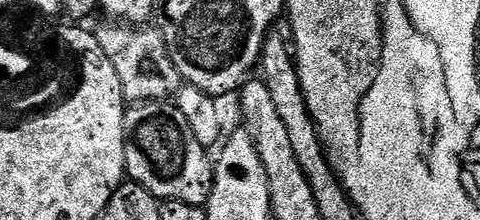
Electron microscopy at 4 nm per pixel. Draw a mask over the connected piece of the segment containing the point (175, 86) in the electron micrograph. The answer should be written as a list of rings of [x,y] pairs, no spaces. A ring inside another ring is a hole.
[[[106,23],[96,29],[96,36],[104,55],[112,59],[112,67],[116,67],[116,75],[120,75],[122,96],[130,103],[147,101],[165,101],[177,98],[184,82],[180,71],[176,71],[170,59],[170,52],[161,28],[131,27],[125,23]],[[142,61],[154,61],[151,65],[142,65]]]

